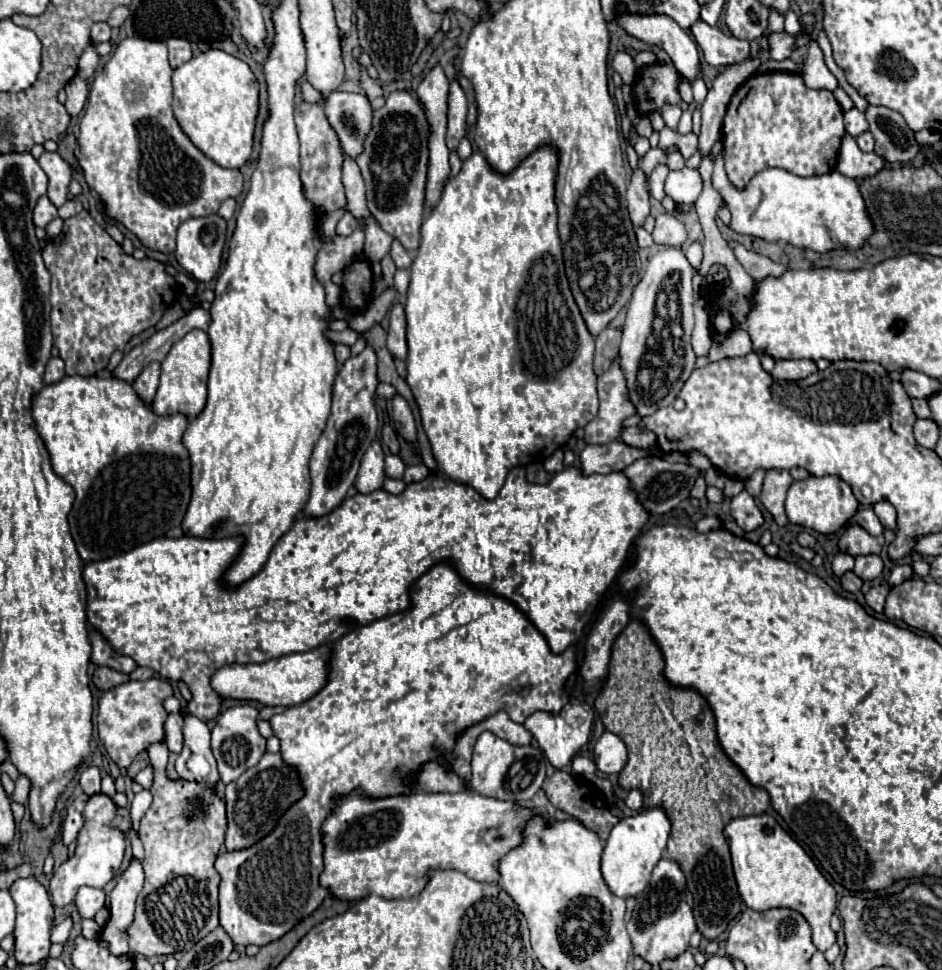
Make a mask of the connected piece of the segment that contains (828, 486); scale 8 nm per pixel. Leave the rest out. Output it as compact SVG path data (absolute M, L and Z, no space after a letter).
M809 476L805 480L797 480L787 490L785 512L789 522L799 526L843 526L857 512L857 498L853 496L849 484L845 484L839 476Z

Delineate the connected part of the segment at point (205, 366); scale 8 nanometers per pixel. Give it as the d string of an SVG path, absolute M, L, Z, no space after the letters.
M191 330L185 338L177 340L165 360L161 362L161 382L151 404L157 416L183 414L187 418L195 418L205 402L207 402L207 376L211 366L211 344L209 336L203 330Z

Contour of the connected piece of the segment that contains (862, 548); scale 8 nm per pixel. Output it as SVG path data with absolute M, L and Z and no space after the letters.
M849 526L839 538L839 548L851 556L879 554L883 548L883 536L871 536L861 526Z

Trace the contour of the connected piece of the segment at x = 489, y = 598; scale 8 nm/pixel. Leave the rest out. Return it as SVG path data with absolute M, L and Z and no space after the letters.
M439 562L429 572L425 572L421 578L417 578L411 586L409 596L411 596L411 606L403 612L397 612L393 616L375 620L371 624L359 624L357 626L357 624L351 622L353 628L331 646L331 656L329 656L329 664L327 664L327 668L329 668L327 684L313 698L305 700L303 704L285 708L285 712L275 714L269 720L269 724L273 728L273 734L281 742L283 762L287 762L289 766L295 766L295 770L299 774L299 780L303 782L303 798L299 798L299 802L295 802L295 806L291 806L291 810L287 810L287 814L281 814L279 822L275 824L275 830L271 830L271 834L267 834L267 838L263 838L263 842L255 842L255 846L249 846L247 850L223 852L215 860L215 868L221 876L221 888L219 888L219 908L221 908L221 912L219 912L219 920L221 920L221 926L225 928L225 932L239 946L247 946L247 944L265 946L269 942L279 940L283 934L293 930L303 918L307 918L313 910L317 910L319 904L325 900L329 890L319 884L319 874L323 872L321 824L331 814L331 810L343 798L347 798L353 790L361 790L363 796L369 796L369 798L389 798L389 796L399 796L399 794L411 794L411 792L415 792L415 770L419 770L419 766L423 766L423 762L435 760L439 764L445 764L447 770L453 770L447 762L447 756L453 752L455 740L467 728L491 718L499 710L505 710L511 716L511 720L515 720L519 724L523 724L525 718L529 714L533 714L535 710L547 710L547 712L557 714L569 702L571 694L575 692L577 676L579 676L577 674L579 664L577 664L577 656L575 656L575 646L569 646L563 654L553 654L545 636L535 628L535 624L531 620L527 620L527 616L513 602L509 602L507 598L497 596L489 590L479 590L479 588L467 584L449 562Z

